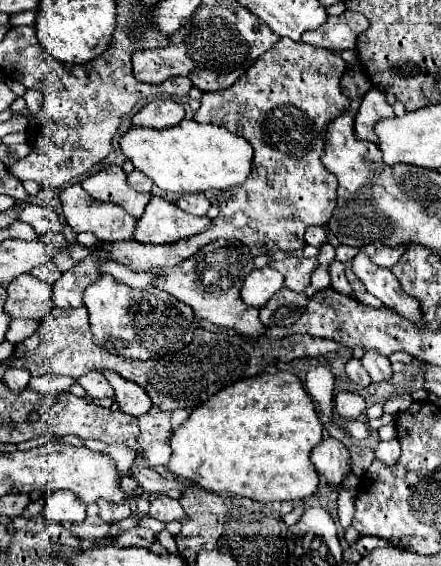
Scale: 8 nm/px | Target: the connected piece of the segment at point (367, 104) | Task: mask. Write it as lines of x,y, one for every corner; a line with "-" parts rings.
371,88
363,100
361,100
361,108
355,116
355,136
359,140
369,140
369,142
377,142
377,136
373,132
373,126
377,120
381,118
391,118
393,114
393,106
385,102
385,94
383,90

